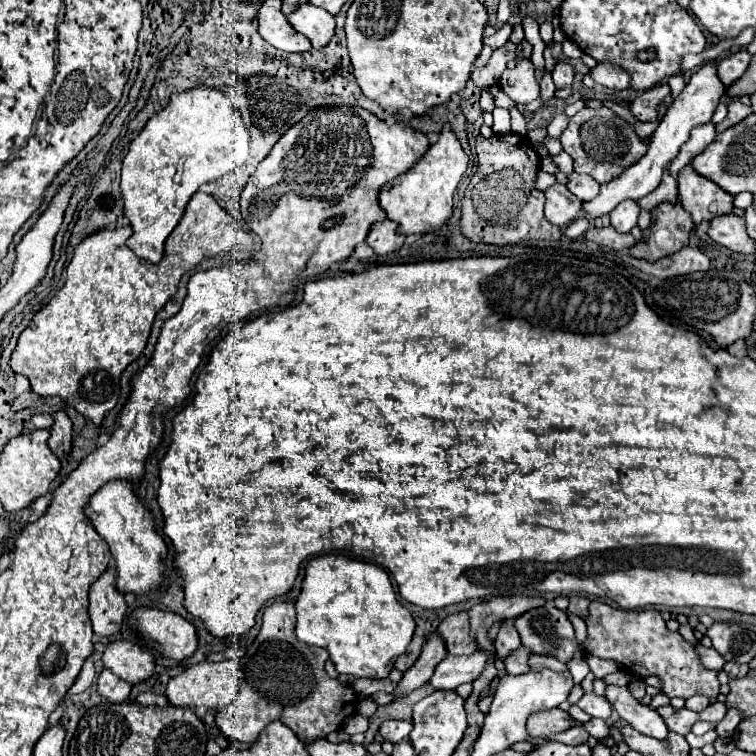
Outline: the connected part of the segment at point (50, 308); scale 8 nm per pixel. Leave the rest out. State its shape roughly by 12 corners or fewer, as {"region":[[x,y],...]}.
{"region":[[197,192],[159,264],[131,226],[77,244],[9,362],[101,424],[205,258],[253,250]]}

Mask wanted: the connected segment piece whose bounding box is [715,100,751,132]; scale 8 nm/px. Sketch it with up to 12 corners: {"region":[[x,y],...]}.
{"region":[[739,100],[729,104],[729,114],[715,124],[717,132],[725,132],[751,114],[751,106]]}

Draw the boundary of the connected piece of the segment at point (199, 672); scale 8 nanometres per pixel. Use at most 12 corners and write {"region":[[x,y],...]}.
{"region":[[239,661],[199,662],[171,678],[173,706],[223,708],[239,692]]}

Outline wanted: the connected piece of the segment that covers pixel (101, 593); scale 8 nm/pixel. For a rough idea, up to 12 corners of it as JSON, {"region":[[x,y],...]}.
{"region":[[109,566],[89,594],[93,632],[117,634],[127,612]]}

